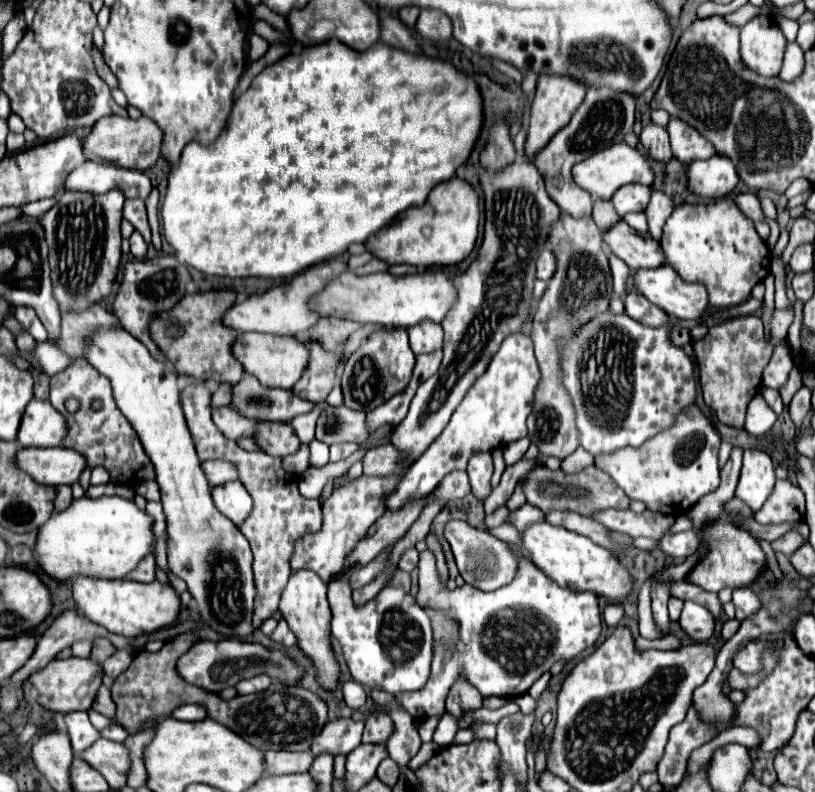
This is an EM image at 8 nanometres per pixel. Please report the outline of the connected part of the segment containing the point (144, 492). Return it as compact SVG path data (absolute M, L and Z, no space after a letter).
M149 480L149 482L141 482L137 486L137 492L141 496L145 496L147 500L159 500L159 486L155 484L155 480Z

